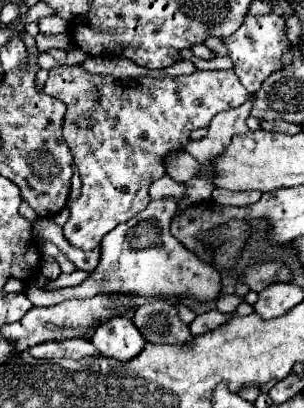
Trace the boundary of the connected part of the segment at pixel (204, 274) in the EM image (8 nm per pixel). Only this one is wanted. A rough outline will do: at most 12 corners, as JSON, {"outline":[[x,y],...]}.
{"outline":[[150,201],[100,243],[80,285],[26,287],[34,305],[100,293],[216,299],[220,273],[170,233]]}

